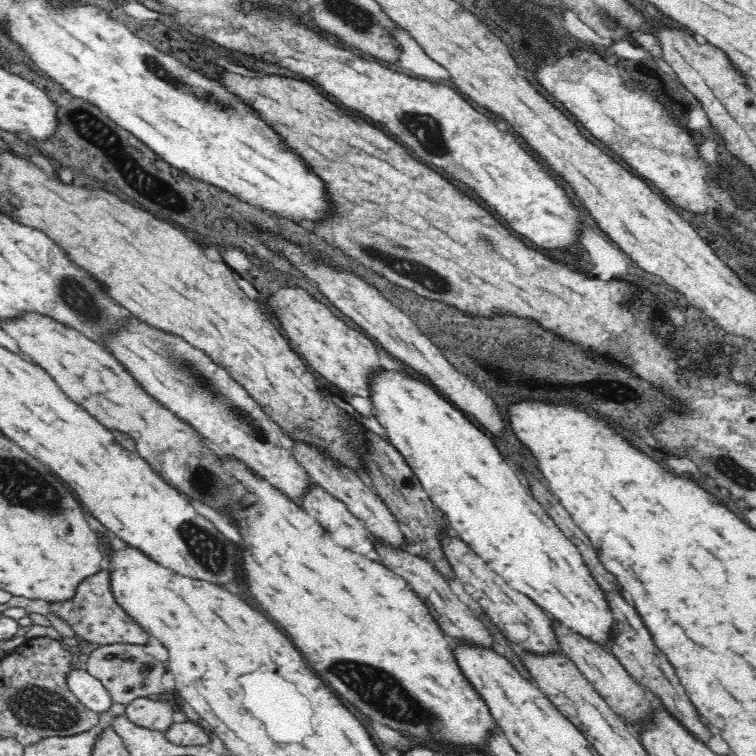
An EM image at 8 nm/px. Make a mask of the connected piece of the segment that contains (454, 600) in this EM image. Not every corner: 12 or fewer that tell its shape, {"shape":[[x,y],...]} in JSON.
{"shape":[[371,533],[379,562],[408,581],[450,637],[491,648],[492,634],[435,564]]}

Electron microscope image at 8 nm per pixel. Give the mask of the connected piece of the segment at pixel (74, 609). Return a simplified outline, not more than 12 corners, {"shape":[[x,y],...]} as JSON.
{"shape":[[104,570],[49,603],[97,646],[144,645],[148,634],[110,592]]}

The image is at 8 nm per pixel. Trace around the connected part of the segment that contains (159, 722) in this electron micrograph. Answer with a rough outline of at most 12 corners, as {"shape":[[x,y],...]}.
{"shape":[[156,697],[128,703],[125,715],[138,726],[163,733],[174,708]]}

